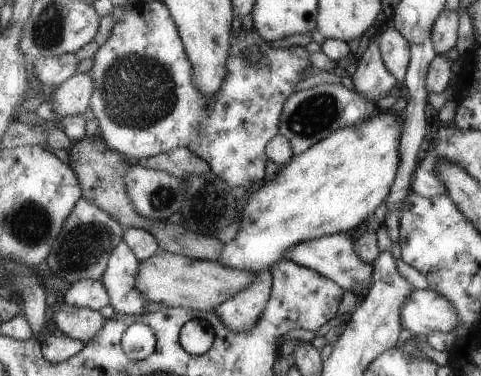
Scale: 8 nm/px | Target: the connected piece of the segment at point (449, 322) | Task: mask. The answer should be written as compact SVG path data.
M413 289L400 308L400 323L410 334L423 338L437 331L455 330L460 325L460 316L452 302L434 290Z

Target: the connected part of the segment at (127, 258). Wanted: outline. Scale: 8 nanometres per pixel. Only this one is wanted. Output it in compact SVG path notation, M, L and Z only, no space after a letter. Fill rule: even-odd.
M121 239L119 246L111 254L108 269L101 281L110 294L111 305L115 312L126 315L141 315L148 299L135 288L139 261L133 251Z

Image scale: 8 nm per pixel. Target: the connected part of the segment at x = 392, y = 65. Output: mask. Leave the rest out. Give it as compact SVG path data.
M388 28L377 34L377 42L384 65L395 76L397 84L401 84L411 60L411 47L407 39L400 31Z

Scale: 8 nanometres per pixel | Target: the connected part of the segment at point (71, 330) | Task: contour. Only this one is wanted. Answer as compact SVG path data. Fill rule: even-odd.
M61 300L53 308L53 322L65 335L88 343L92 341L107 323L103 314L89 307L64 304Z

